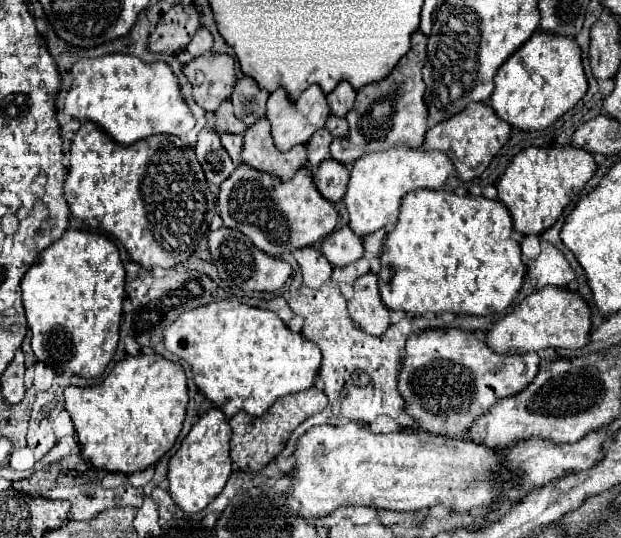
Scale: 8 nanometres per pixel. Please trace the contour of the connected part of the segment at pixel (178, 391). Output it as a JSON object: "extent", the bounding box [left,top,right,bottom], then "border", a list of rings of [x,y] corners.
{"extent":[64,353,188,475],"border":[[[140,353],[136,357],[126,355],[114,365],[114,369],[106,375],[106,379],[100,385],[66,387],[64,401],[66,401],[66,411],[70,413],[78,433],[82,457],[100,469],[130,475],[134,471],[146,469],[148,465],[154,465],[176,443],[186,417],[186,403],[188,403],[186,373],[182,365],[172,363],[156,353],[152,355]]]}

